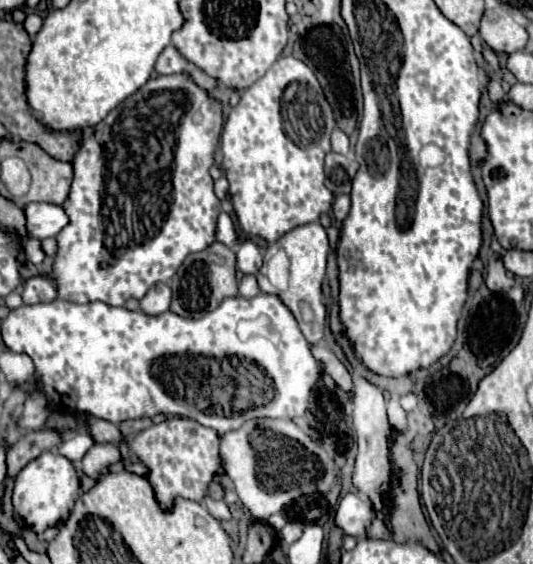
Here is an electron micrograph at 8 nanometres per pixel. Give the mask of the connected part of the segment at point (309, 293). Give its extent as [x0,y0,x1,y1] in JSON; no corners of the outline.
[258,222,330,346]

